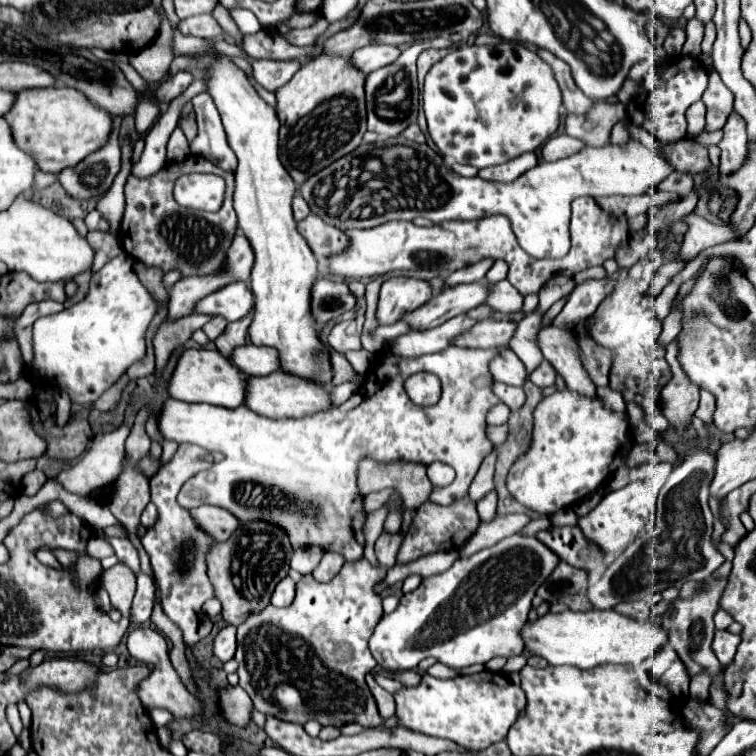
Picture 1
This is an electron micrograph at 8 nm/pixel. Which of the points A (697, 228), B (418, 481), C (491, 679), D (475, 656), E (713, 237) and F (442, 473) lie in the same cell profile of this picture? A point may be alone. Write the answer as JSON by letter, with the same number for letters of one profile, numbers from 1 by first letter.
{"A":1,"B":2,"C":3,"D":4,"E":1,"F":5}

